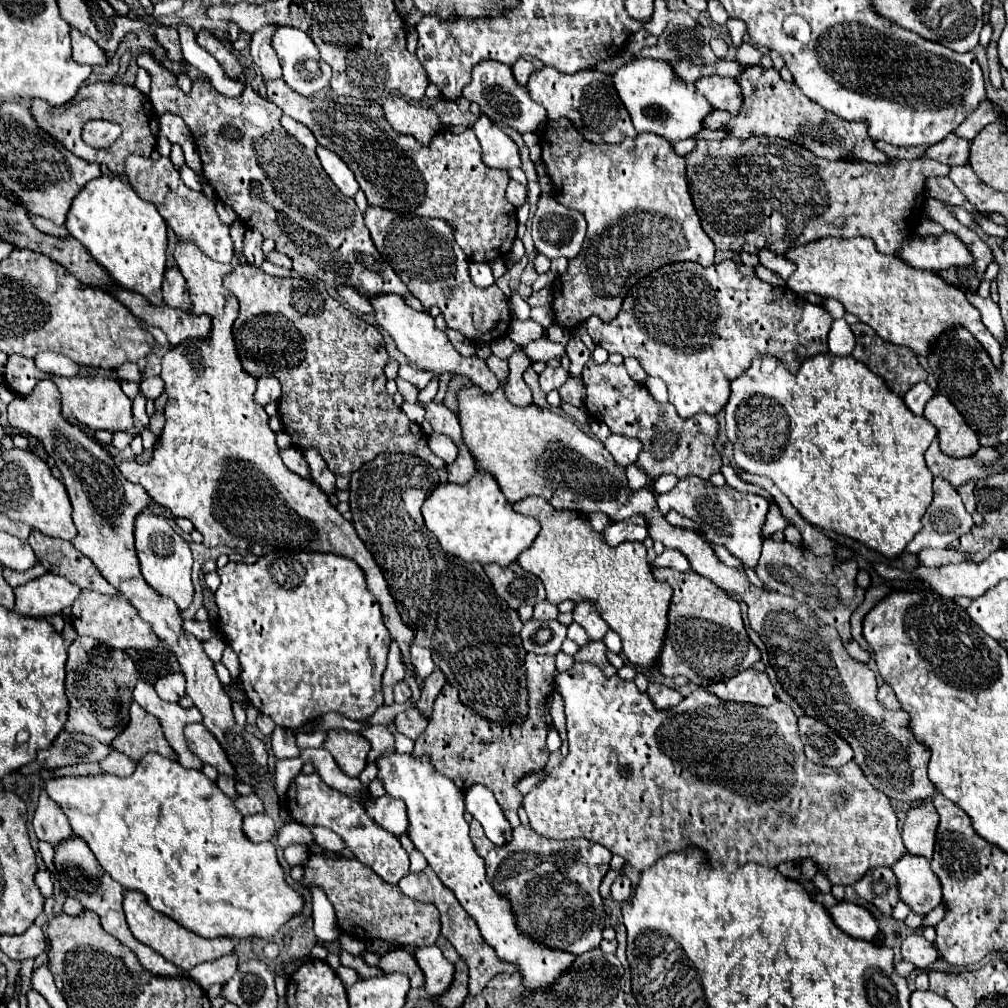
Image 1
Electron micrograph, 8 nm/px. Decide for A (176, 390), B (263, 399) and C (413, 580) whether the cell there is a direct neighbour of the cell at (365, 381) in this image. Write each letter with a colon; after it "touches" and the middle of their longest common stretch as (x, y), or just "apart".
A: touches (233, 322)
B: touches (277, 380)
C: touches (396, 452)

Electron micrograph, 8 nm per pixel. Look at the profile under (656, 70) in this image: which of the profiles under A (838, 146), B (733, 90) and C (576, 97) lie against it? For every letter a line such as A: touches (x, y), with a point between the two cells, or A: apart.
A: touches (704, 118)
B: touches (703, 96)
C: touches (622, 104)

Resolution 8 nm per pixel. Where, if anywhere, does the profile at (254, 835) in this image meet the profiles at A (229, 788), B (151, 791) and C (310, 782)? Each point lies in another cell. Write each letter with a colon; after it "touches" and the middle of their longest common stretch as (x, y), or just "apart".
A: apart
B: touches (249, 838)
C: apart

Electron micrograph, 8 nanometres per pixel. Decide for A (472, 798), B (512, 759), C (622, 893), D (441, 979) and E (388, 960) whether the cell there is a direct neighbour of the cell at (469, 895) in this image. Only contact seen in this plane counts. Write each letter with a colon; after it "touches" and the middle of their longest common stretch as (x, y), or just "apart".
A: touches (464, 800)
B: touches (438, 770)
C: apart
D: apart
E: apart

